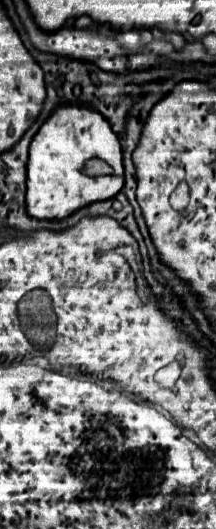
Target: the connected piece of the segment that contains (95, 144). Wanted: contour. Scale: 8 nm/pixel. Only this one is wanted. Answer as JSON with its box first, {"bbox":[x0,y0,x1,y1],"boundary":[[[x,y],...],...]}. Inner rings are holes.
{"bbox":[26,104,124,218],"boundary":[[[66,104],[66,106],[58,106],[54,110],[54,114],[50,114],[50,118],[40,126],[40,130],[36,132],[36,136],[32,138],[30,144],[30,158],[28,158],[28,192],[26,192],[26,206],[30,210],[30,216],[34,218],[66,218],[72,212],[76,212],[78,208],[96,202],[96,200],[108,200],[112,196],[116,196],[124,186],[124,166],[122,166],[122,146],[118,140],[118,134],[110,128],[108,120],[102,118],[102,114],[98,110],[92,110],[88,106],[78,106],[78,104]],[[90,158],[102,158],[106,160],[112,168],[114,174],[110,176],[88,176],[84,172],[84,164]]]}

